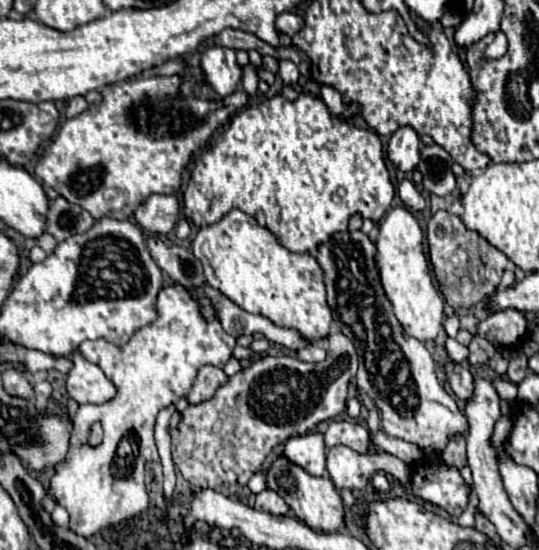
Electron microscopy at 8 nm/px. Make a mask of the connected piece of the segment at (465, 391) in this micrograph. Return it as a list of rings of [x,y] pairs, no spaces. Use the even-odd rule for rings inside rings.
[[[449,363],[445,367],[447,379],[451,383],[453,393],[461,399],[461,401],[469,401],[469,397],[473,397],[473,375],[469,369],[461,369],[461,365],[457,363]]]

